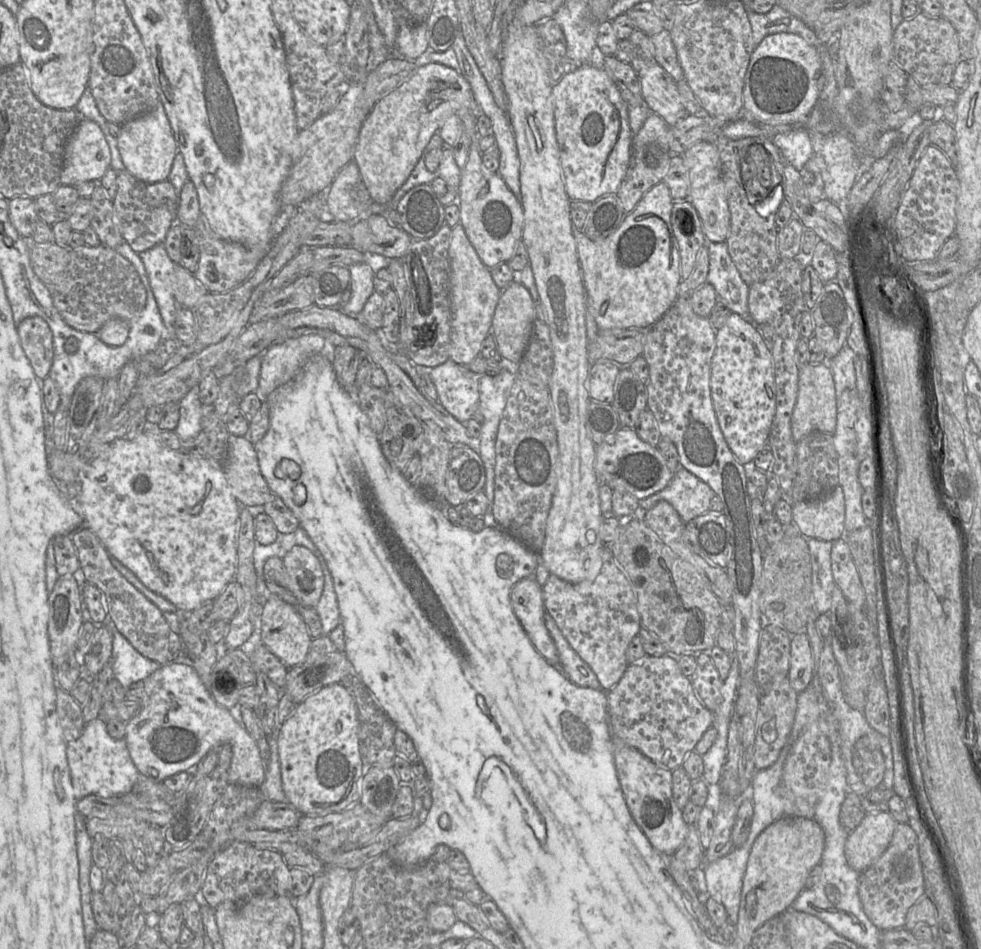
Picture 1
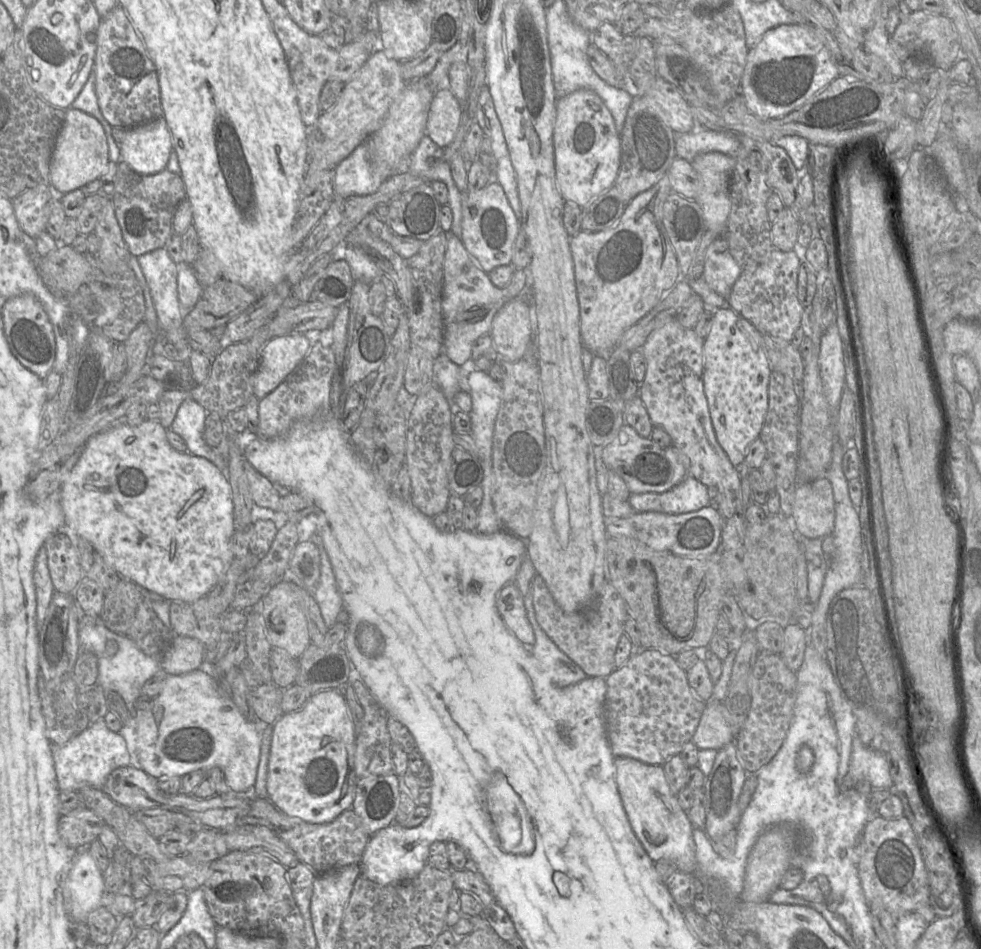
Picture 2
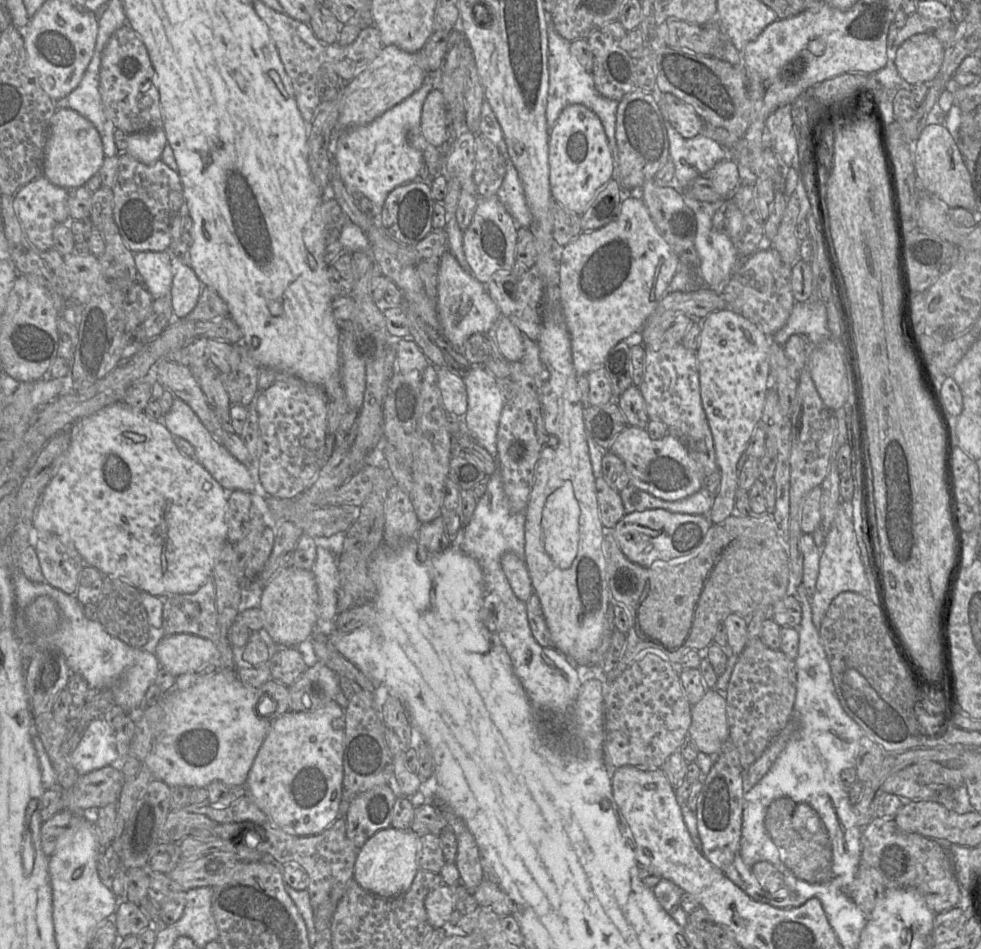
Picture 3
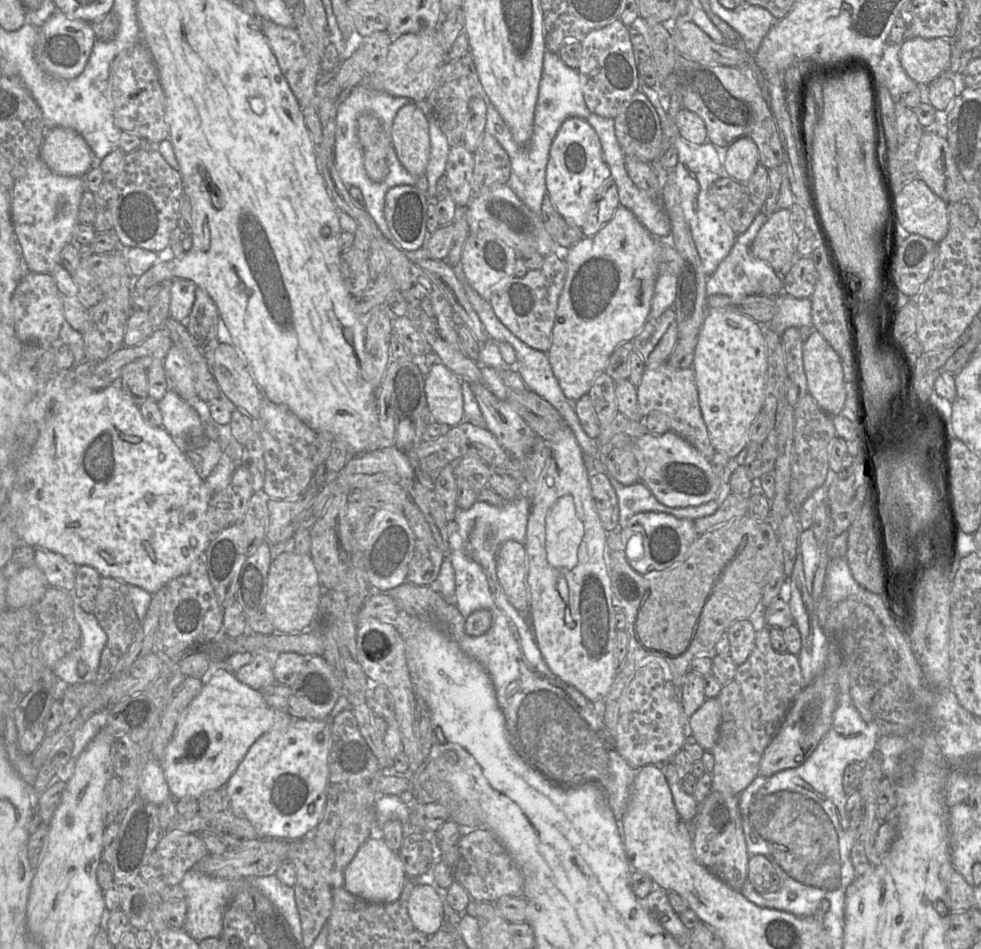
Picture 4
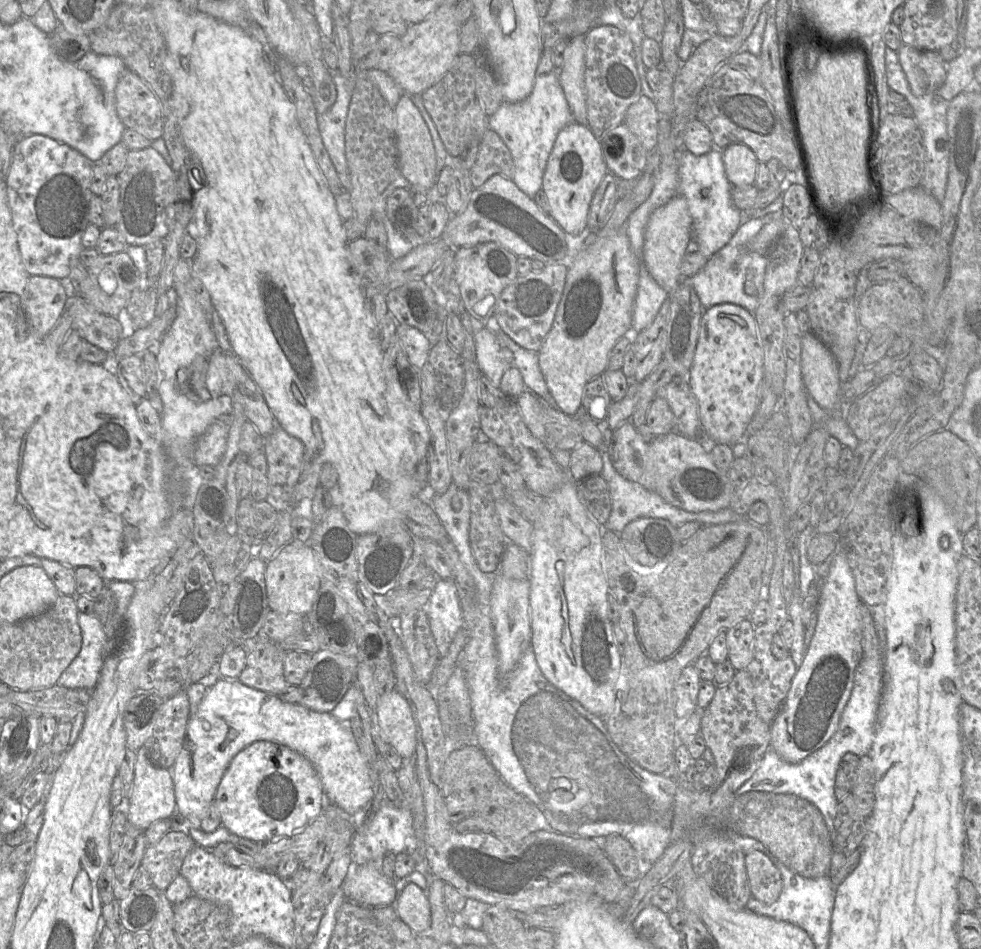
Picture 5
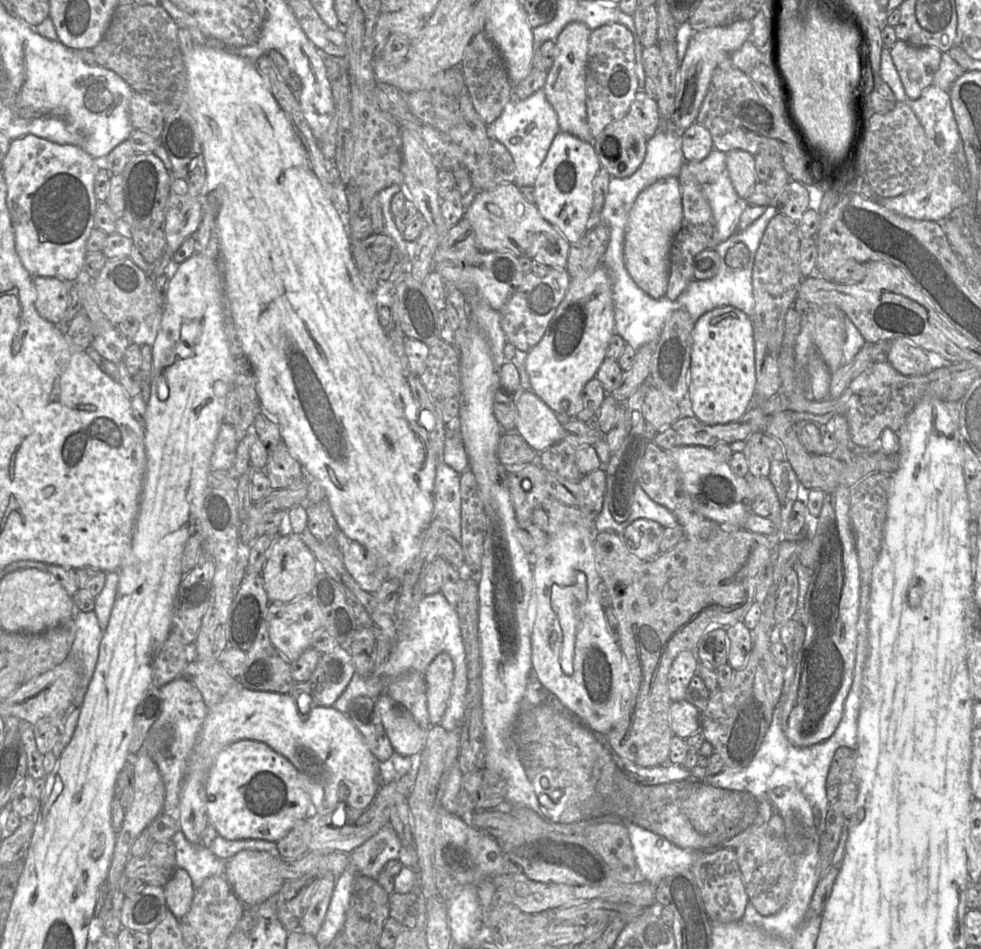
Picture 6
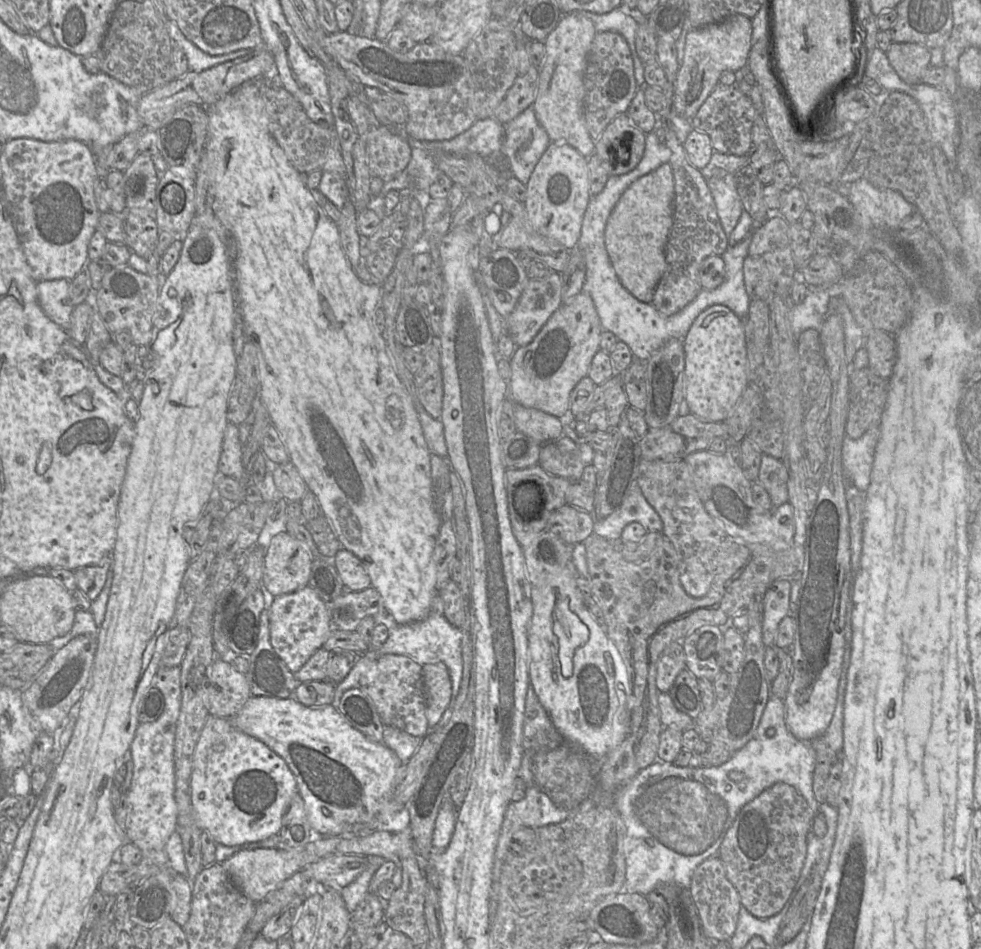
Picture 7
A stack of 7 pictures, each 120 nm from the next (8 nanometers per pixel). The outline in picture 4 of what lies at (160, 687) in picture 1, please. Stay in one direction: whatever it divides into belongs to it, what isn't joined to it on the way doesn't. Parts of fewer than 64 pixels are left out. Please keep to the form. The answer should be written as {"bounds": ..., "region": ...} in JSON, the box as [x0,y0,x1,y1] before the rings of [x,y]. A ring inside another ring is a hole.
{"bounds":[159,669,291,800],"region":[[[218,669],[179,719],[174,735],[159,761],[171,796],[175,800],[184,797],[198,799],[207,790],[225,787],[252,744],[271,730],[275,723],[291,720],[287,711],[276,711],[269,707],[262,691],[243,684],[230,670]]]}

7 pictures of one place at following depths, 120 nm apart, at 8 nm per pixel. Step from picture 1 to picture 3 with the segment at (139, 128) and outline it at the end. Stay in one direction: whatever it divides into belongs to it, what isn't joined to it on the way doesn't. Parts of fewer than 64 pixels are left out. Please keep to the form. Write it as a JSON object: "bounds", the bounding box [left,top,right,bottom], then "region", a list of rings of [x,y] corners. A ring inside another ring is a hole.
{"bounds":[125,128,167,164],"region":[[[163,128],[136,132],[129,134],[125,152],[145,164],[152,164],[161,158],[167,143]]]}

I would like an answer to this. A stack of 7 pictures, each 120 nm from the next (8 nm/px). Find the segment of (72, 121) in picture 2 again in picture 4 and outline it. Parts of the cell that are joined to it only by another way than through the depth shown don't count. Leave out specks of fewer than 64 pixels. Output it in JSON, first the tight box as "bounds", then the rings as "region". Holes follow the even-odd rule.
{"bounds":[40,126,96,176],"region":[[[59,126],[47,128],[40,158],[53,172],[65,176],[85,176],[96,164],[85,139],[78,132]]]}

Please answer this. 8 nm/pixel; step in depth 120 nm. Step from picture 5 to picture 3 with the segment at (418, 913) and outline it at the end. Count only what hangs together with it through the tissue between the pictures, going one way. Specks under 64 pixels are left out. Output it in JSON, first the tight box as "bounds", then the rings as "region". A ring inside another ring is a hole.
{"bounds":[425,884,455,929],"region":[[[442,884],[425,897],[427,919],[434,929],[442,928],[455,909],[453,888]]]}

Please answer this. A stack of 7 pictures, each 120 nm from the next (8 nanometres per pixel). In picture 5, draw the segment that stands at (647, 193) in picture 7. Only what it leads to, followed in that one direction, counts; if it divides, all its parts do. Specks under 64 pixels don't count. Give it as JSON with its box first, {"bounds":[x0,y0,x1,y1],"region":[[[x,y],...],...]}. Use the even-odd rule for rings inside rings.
{"bounds":[642,193,698,293],"region":[[[678,193],[651,213],[644,233],[642,264],[651,277],[671,293],[682,282],[680,264],[689,251],[698,251],[693,241],[693,221],[685,197]]]}

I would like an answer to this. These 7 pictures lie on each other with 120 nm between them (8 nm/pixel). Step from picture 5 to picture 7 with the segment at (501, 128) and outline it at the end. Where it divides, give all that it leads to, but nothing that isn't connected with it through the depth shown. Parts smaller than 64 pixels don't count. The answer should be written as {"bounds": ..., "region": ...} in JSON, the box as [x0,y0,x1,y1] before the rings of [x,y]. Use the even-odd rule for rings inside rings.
{"bounds":[501,106,551,185],"region":[[[533,106],[504,126],[501,151],[510,161],[513,176],[526,185],[551,140],[538,122]]]}

